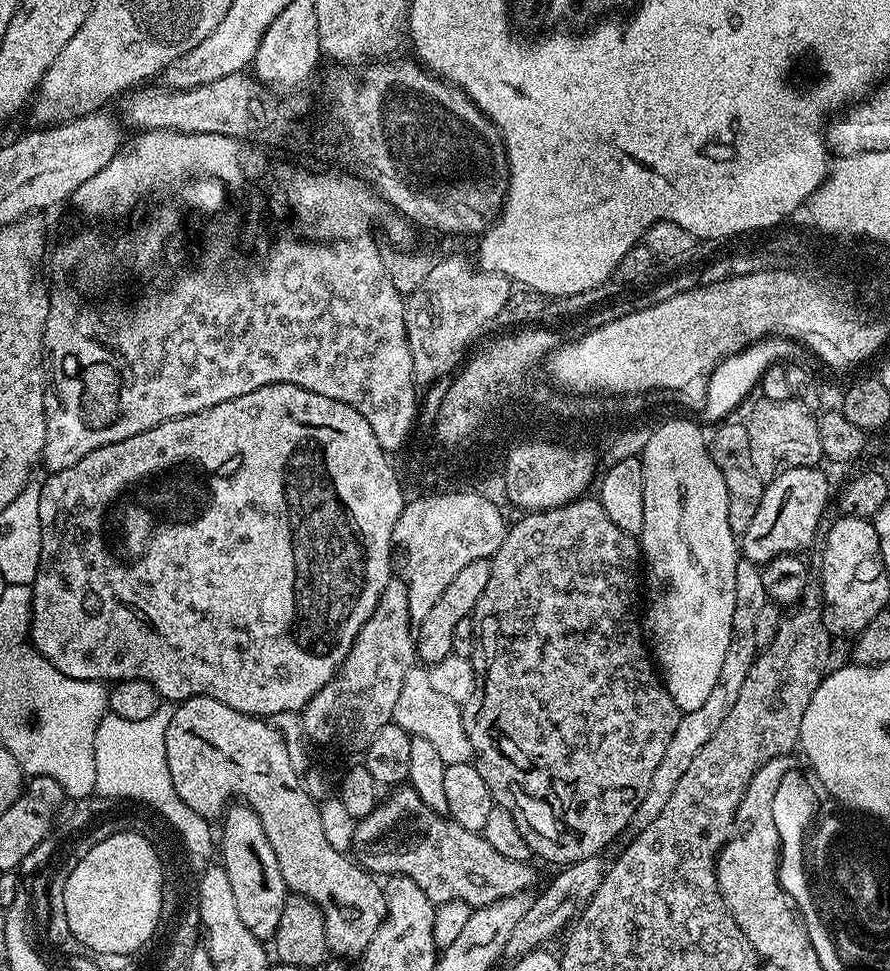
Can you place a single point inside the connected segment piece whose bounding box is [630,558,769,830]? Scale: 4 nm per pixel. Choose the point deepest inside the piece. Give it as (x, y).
(696, 727)

